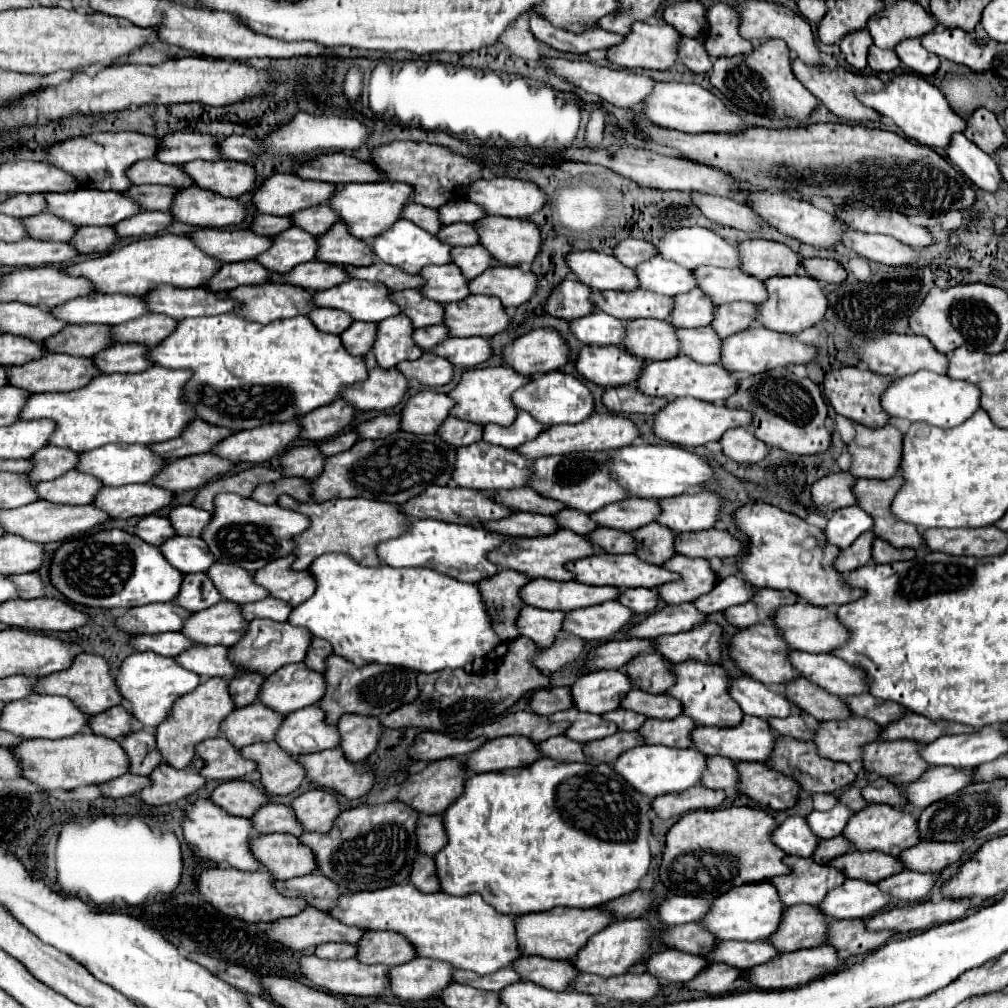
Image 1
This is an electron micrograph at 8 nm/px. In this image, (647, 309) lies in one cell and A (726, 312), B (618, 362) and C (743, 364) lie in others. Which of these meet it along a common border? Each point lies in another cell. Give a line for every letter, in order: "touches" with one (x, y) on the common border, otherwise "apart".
A: apart
B: apart
C: apart

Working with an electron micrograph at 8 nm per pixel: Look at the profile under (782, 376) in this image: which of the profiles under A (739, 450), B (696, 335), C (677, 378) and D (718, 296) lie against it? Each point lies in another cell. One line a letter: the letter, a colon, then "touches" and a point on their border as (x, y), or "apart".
A: touches (755, 435)
B: apart
C: touches (735, 391)
D: apart

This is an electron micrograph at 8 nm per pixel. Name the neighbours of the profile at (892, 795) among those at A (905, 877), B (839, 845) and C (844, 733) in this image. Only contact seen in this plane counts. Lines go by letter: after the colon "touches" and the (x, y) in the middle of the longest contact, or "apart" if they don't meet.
A: apart
B: apart
C: apart

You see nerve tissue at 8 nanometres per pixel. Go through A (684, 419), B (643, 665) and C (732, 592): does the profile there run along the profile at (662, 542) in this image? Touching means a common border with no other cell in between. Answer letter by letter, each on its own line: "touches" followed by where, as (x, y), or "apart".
A: apart
B: apart
C: apart

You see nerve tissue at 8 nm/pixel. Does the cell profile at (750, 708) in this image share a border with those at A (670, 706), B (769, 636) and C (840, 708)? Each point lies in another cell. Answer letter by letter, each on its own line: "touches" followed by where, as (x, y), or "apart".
A: apart
B: touches (759, 681)
C: touches (787, 699)

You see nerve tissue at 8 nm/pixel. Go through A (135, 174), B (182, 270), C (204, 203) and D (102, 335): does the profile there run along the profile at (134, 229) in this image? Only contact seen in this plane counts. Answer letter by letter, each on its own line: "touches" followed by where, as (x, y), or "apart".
A: apart
B: touches (153, 235)
C: touches (172, 214)
D: apart

